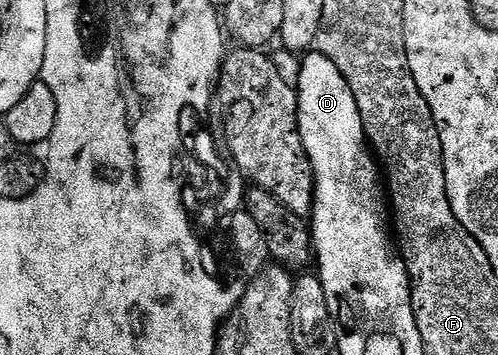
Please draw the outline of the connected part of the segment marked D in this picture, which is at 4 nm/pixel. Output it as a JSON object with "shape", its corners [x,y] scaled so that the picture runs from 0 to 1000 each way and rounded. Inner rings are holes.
{"shape":[[[618,146],[608,163],[618,172],[618,186],[600,177],[598,197],[608,203],[610,231],[596,220],[590,231],[590,344],[610,344],[602,411],[618,400],[614,423],[627,423],[622,445],[635,445],[635,473],[627,490],[643,490],[643,580],[629,569],[622,600],[622,682],[643,682],[643,715],[635,727],[651,727],[651,749],[667,738],[667,761],[675,761],[675,727],[683,727],[683,738],[699,738],[699,749],[683,749],[683,761],[707,761],[707,772],[699,772],[699,794],[731,794],[739,817],[755,817],[755,839],[763,839],[763,851],[779,851],[779,862],[799,862],[807,879],[825,876],[827,811],[819,789],[819,758],[791,718],[781,656],[777,665],[765,639],[767,552],[765,544],[761,552],[753,518],[747,515],[759,501],[759,459],[735,408],[719,293],[695,237],[691,206],[651,149]],[[606,254],[610,276],[596,268]]]}

